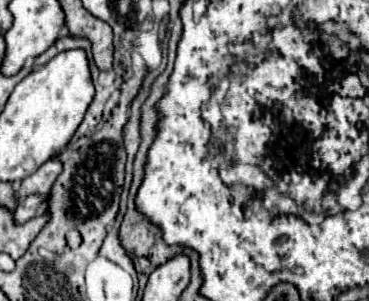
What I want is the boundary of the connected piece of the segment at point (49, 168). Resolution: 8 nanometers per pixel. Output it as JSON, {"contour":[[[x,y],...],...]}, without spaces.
{"contour":[[[52,158],[48,162],[44,162],[34,174],[30,174],[28,178],[24,178],[18,188],[16,188],[16,198],[24,200],[30,194],[40,194],[40,196],[48,196],[52,184],[56,182],[56,178],[62,172],[62,162],[58,158]]]}

